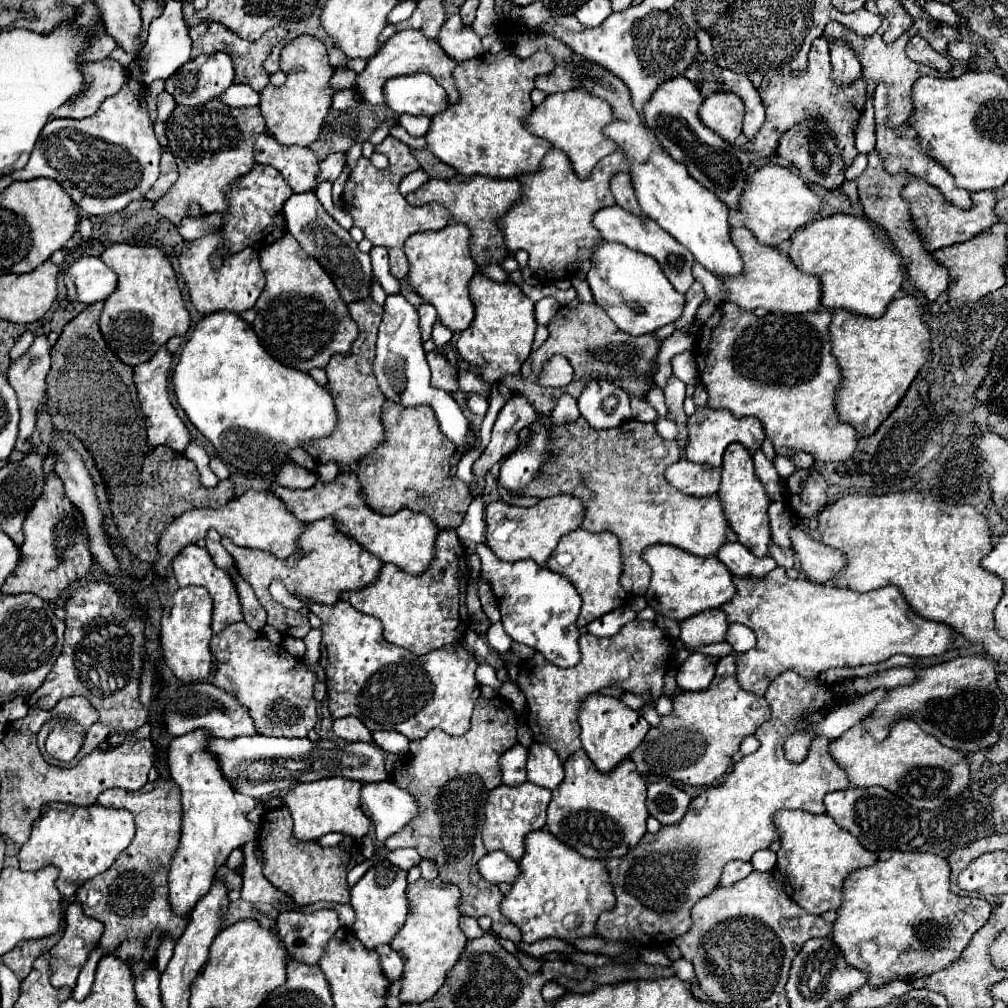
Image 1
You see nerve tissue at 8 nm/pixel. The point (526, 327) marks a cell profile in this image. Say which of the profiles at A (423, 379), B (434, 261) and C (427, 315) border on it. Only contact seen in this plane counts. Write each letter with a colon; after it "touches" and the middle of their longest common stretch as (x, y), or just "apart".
A: apart
B: touches (471, 302)
C: apart

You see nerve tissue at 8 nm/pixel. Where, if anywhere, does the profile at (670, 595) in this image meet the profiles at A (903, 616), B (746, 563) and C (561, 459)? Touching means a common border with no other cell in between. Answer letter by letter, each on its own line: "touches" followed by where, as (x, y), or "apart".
A: touches (734, 594)
B: touches (724, 564)
C: touches (673, 546)

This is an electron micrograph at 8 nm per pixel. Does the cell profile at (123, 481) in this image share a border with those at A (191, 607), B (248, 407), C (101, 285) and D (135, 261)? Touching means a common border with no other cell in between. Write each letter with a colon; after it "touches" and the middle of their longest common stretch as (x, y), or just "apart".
A: apart
B: touches (233, 484)
C: touches (96, 302)
D: touches (107, 343)

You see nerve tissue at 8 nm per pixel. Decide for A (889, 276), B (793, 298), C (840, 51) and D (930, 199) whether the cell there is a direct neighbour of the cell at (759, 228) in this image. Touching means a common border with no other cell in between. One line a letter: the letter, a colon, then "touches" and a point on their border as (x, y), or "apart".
A: touches (802, 227)
B: touches (757, 239)
C: apart
D: apart

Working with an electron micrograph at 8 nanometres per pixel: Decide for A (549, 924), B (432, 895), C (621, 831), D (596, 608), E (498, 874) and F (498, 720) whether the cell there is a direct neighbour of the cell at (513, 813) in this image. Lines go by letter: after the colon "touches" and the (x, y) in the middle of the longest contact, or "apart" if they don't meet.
A: touches (525, 839)
B: apart
C: touches (546, 808)
D: apart
E: touches (505, 854)
F: touches (484, 818)

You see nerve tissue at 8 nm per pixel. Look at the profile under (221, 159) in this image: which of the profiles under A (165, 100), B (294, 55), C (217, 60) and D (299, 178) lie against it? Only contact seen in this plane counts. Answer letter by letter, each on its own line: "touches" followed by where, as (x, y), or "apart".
A: touches (164, 128)
B: touches (264, 119)
C: touches (197, 105)
D: touches (253, 145)

